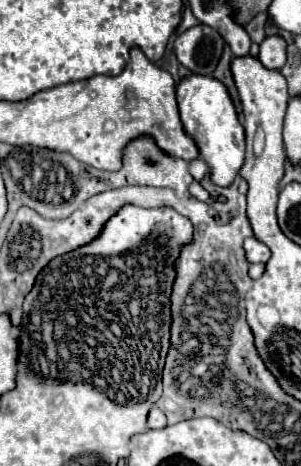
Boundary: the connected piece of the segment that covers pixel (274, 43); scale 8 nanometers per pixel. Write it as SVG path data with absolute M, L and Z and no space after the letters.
M279 36L265 38L261 48L259 48L259 62L265 68L281 70L285 64L285 40Z

